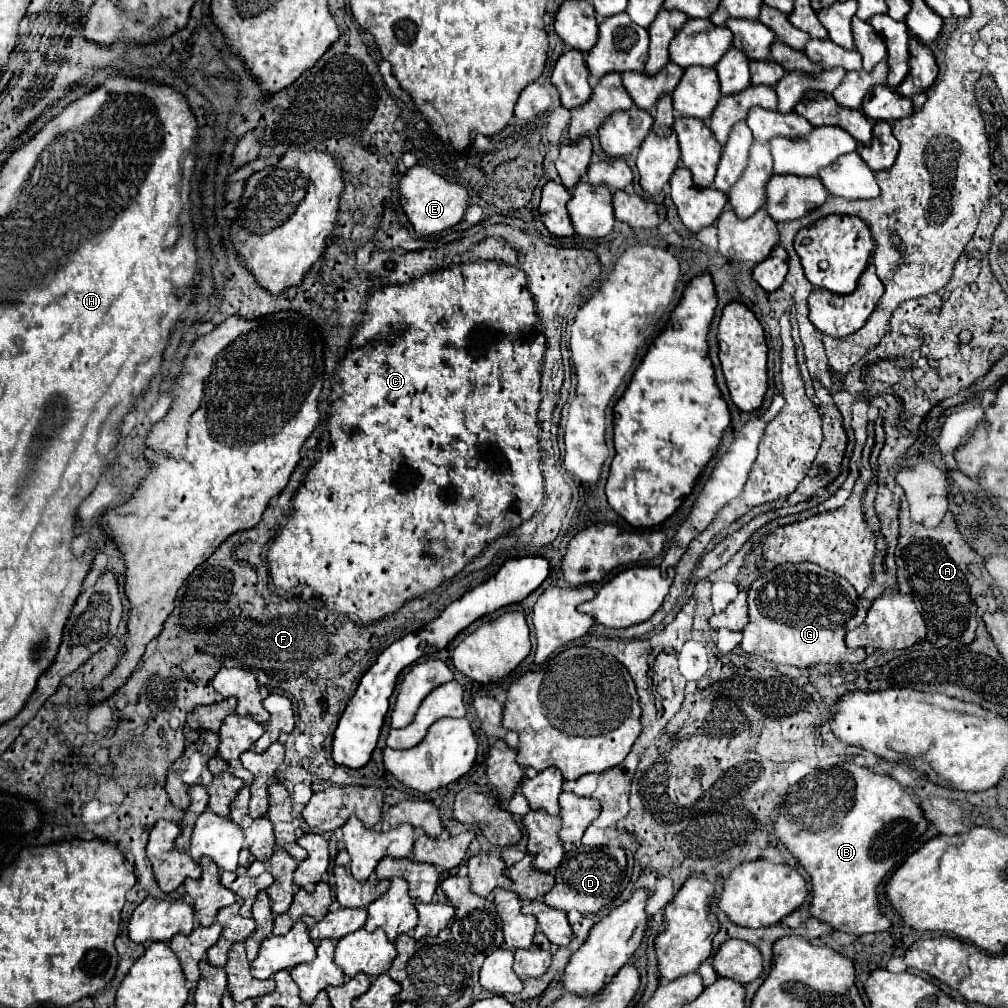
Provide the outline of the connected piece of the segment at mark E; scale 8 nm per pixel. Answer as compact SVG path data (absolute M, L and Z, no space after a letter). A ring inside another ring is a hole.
M425 165L411 167L405 173L405 177L401 179L399 189L401 189L401 195L405 197L403 209L409 217L409 221L413 223L415 231L421 235L439 233L439 231L445 231L445 229L457 225L469 207L469 191L463 185L449 183L445 177L437 175L435 171L431 171Z

